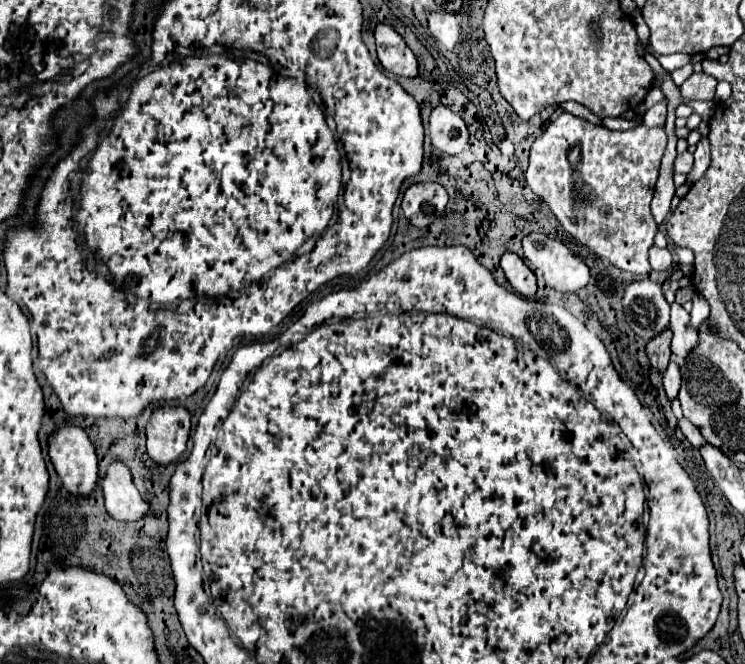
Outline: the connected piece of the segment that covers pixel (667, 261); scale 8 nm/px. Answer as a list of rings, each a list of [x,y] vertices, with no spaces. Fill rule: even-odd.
[[[650,248],[650,266],[652,270],[670,270],[672,268],[672,256],[670,252],[664,248]]]

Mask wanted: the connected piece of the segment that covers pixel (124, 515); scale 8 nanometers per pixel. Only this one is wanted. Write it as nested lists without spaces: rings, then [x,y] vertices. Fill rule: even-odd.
[[[122,462],[108,466],[106,476],[100,482],[106,510],[118,522],[138,522],[144,520],[150,512],[150,504],[140,496],[132,484],[132,474]]]

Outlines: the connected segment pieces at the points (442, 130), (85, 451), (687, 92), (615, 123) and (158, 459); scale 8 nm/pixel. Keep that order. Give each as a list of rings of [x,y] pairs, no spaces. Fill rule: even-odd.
[[[436,106],[430,116],[432,146],[444,154],[460,154],[468,144],[468,128],[464,120],[446,106]]]
[[[60,428],[50,436],[50,460],[70,494],[94,494],[100,482],[94,444],[82,428]]]
[[[692,74],[682,86],[680,86],[680,92],[682,92],[682,98],[684,100],[714,100],[714,94],[716,94],[716,78],[708,76],[708,74]]]
[[[605,118],[602,120],[604,126],[610,130],[628,130],[636,126],[640,120],[624,120],[624,118]]]
[[[164,406],[152,414],[146,426],[148,456],[156,464],[176,462],[190,438],[190,412],[180,406]]]

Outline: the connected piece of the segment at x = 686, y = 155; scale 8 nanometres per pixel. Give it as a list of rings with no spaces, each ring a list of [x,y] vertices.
[[[686,150],[686,152],[682,152],[682,154],[678,154],[678,156],[676,156],[674,172],[688,174],[688,172],[690,172],[690,168],[692,168],[692,164],[694,164],[694,158],[692,158],[692,154]]]

